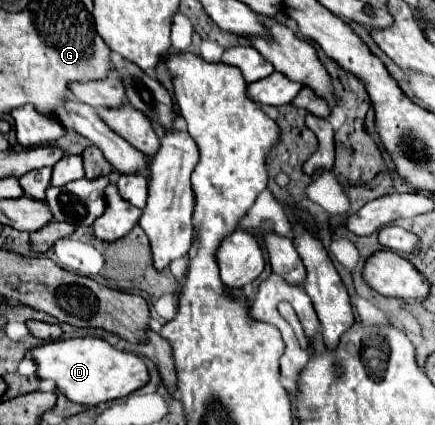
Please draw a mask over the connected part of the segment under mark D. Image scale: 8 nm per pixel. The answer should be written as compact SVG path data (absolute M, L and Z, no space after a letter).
M66 338L46 342L32 348L28 354L36 364L38 378L54 380L58 392L62 392L70 402L82 406L96 406L102 402L124 398L148 382L148 370L140 356L116 350L102 338Z

